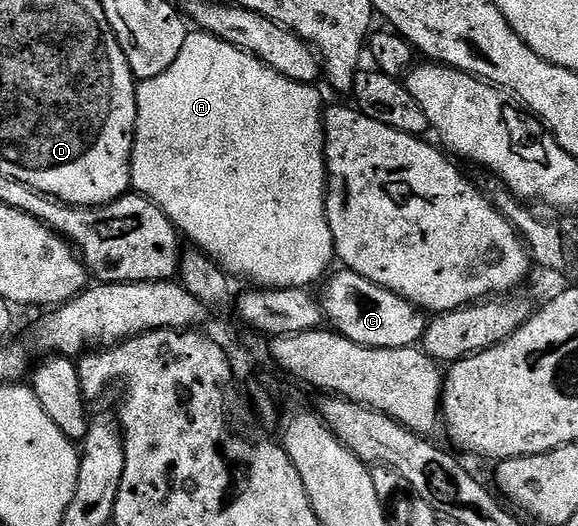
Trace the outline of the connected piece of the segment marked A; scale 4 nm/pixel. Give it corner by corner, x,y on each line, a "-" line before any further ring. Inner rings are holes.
190,32
187,40
183,40
183,48
179,52
179,56
175,56
175,64
171,64
171,68
167,68
167,72
163,72
154,78
146,78
138,85
137,88
137,127
133,133
133,155
131,156
131,186
136,193
149,198
173,221
174,226
186,239
189,238
194,247
198,250
204,250
222,270
230,275
238,274
241,278
250,278
250,283
256,284
261,288
271,290
282,290
283,288
309,288
312,282
320,283
326,277
325,269
332,262
335,262
333,253
333,241
331,240
331,228
327,224
327,216
325,215
325,188
327,185
327,163
325,161
325,124
323,121
323,105
321,106
321,94
317,91
316,85
307,82
296,82
287,76
283,76
279,72
275,72
267,64
263,64
255,56
251,56
247,52
243,52
239,48
235,48
231,44
227,44
223,40
219,40
213,34
204,32

